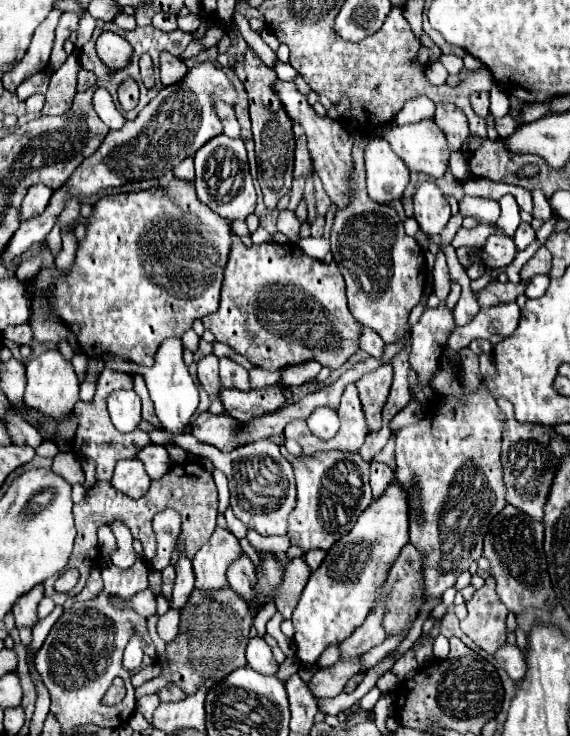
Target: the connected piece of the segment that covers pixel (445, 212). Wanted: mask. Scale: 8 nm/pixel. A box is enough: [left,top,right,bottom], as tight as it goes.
[414,182,450,236]

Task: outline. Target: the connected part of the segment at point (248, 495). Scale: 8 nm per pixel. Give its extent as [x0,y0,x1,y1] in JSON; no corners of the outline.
[149,429,296,536]

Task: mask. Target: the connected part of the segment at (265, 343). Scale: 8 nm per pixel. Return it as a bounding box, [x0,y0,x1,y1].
[202,236,360,372]

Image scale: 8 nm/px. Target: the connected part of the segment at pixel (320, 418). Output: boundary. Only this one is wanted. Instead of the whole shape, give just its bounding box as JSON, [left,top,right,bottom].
[306,406,340,440]

